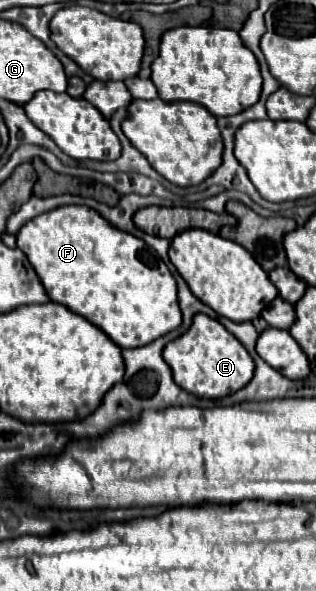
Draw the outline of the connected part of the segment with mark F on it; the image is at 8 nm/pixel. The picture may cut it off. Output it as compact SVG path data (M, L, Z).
M59 206L23 224L17 248L33 264L47 296L101 328L119 348L139 348L181 324L177 284L165 262L141 238L117 230L87 206Z

